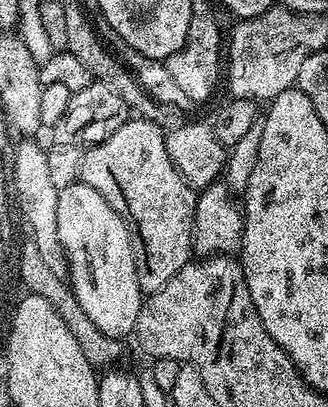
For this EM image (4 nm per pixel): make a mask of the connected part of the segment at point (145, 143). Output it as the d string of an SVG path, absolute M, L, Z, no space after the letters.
M143 117L129 118L106 141L84 151L79 177L79 182L90 185L90 189L98 189L128 224L138 285L144 293L162 289L178 269L190 262L198 196L170 161L164 145L165 132L156 127L155 122Z

